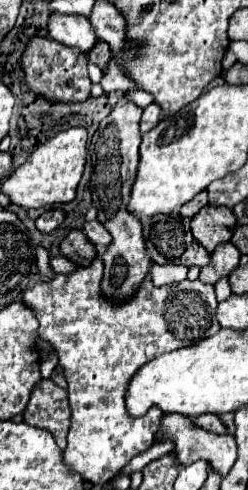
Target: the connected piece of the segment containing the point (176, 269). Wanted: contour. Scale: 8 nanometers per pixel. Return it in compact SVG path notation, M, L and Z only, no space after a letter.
M151 263L149 277L151 277L153 285L179 283L187 277L187 267L185 265L155 265L155 263Z

